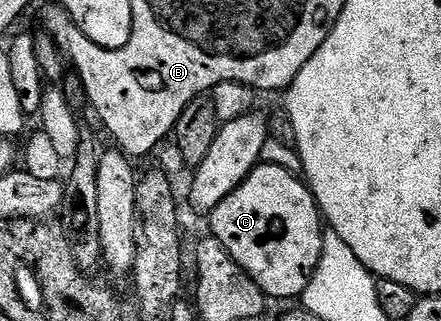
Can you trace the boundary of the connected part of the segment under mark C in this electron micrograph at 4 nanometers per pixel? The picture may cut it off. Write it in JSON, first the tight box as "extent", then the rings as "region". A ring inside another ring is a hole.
{"extent":[207,162,326,301],"region":[[[272,162],[259,163],[238,188],[227,194],[223,202],[220,202],[219,206],[215,207],[215,210],[208,215],[207,223],[209,223],[208,231],[219,242],[223,242],[223,250],[227,250],[227,254],[231,254],[231,258],[235,258],[235,262],[239,262],[239,266],[243,266],[245,273],[265,291],[265,295],[270,301],[293,300],[296,296],[297,299],[304,297],[305,287],[309,285],[309,279],[315,274],[315,270],[319,266],[319,258],[323,254],[323,238],[326,229],[323,227],[323,217],[320,208],[317,206],[317,200],[314,198],[308,184],[298,173],[283,170],[283,166],[275,166]]]}

